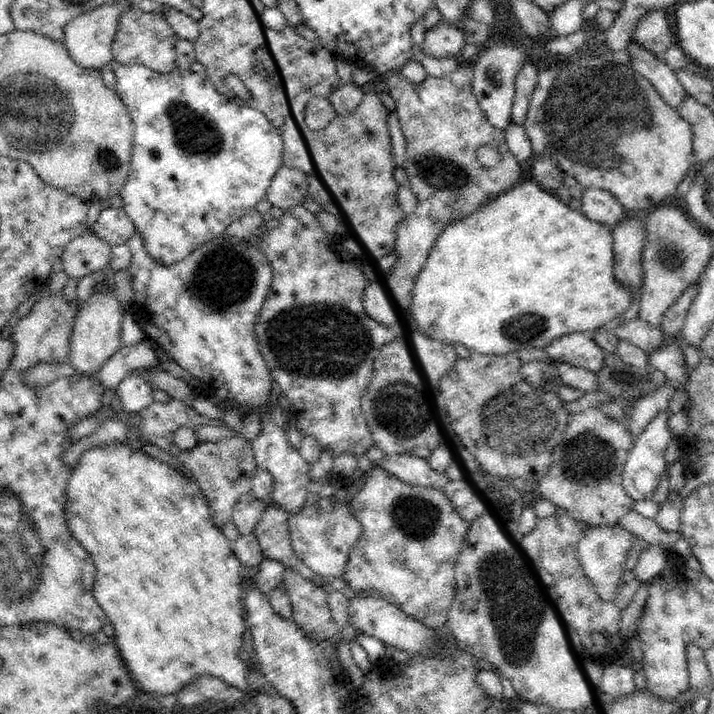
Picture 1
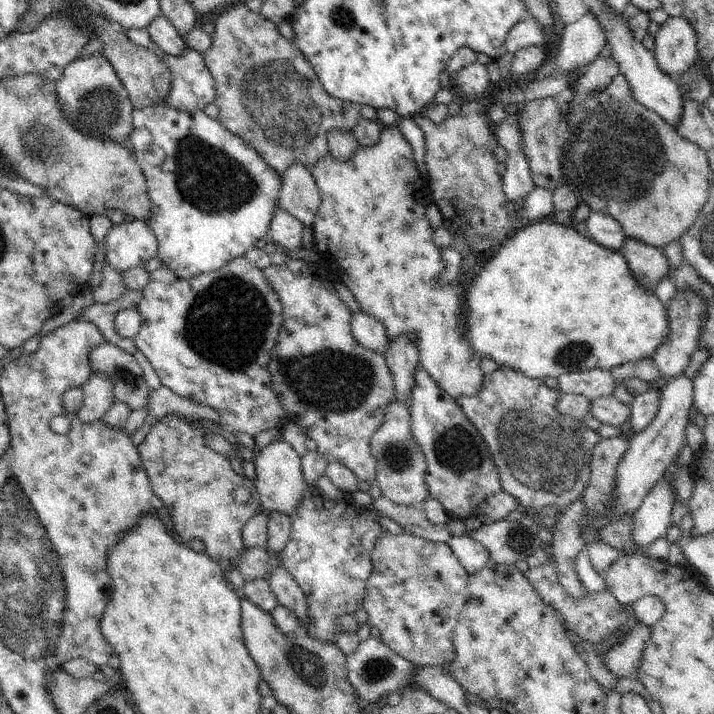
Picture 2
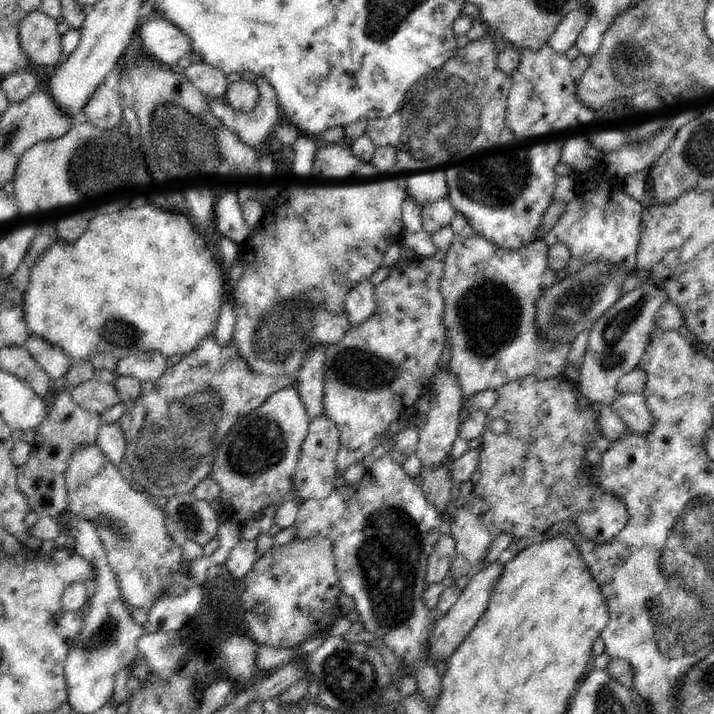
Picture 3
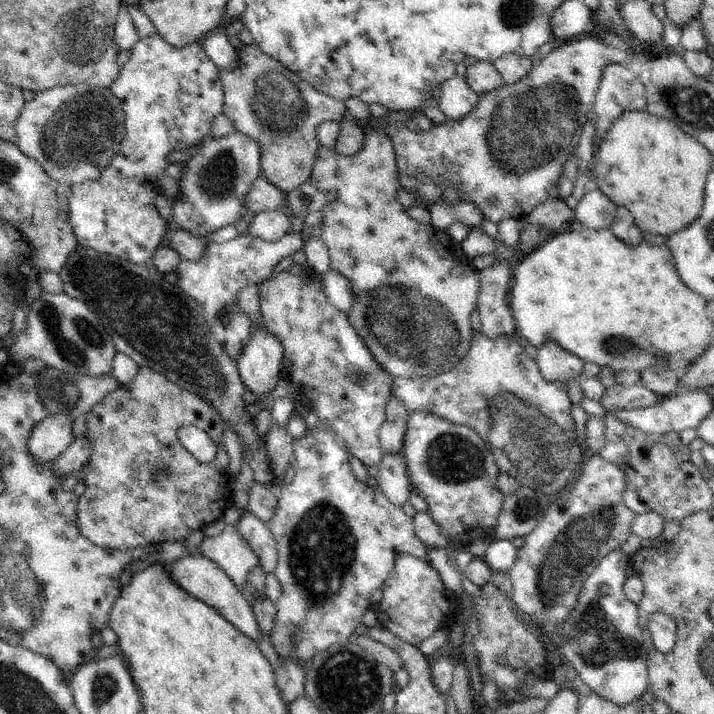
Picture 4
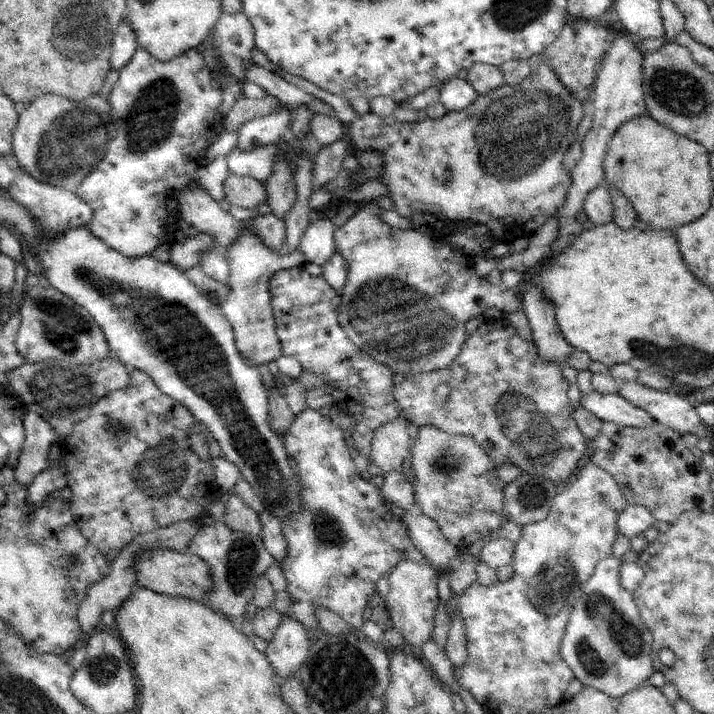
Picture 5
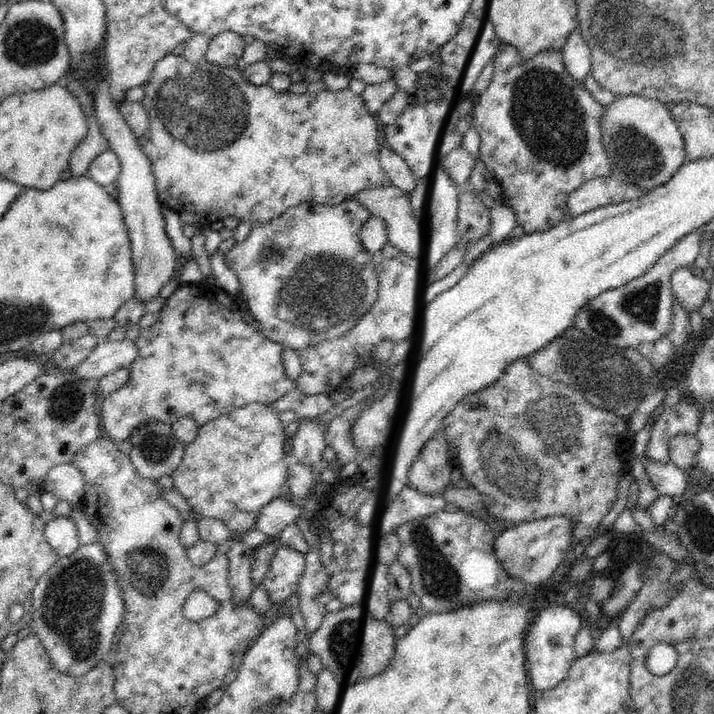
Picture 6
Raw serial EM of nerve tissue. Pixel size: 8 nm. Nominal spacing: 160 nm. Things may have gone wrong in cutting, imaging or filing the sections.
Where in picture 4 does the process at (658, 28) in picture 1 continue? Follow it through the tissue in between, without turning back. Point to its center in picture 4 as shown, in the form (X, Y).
(683, 5)

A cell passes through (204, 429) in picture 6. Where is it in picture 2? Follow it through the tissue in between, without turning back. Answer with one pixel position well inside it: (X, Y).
(461, 472)

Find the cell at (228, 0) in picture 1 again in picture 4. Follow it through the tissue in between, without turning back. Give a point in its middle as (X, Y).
(265, 101)

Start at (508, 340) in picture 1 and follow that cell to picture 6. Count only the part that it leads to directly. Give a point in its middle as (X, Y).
(60, 256)

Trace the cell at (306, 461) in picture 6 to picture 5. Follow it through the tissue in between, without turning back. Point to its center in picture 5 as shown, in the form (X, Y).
(391, 443)

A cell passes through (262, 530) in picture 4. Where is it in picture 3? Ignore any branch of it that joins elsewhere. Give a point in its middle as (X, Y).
(437, 568)

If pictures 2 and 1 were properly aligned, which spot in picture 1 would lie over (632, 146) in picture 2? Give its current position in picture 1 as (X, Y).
(612, 105)

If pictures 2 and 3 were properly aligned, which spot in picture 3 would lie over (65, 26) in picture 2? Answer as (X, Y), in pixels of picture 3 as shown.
(653, 47)

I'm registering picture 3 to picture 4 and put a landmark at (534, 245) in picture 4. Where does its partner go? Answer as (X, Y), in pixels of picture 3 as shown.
(173, 221)

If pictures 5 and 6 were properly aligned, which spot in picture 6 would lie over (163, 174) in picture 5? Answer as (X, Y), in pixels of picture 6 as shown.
(522, 161)

